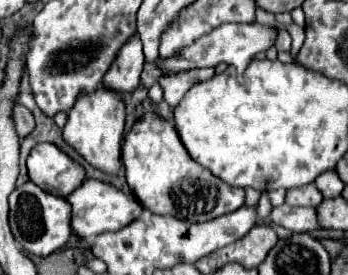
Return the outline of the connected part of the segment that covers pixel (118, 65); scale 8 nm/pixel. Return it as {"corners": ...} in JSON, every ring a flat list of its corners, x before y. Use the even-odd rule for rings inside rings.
{"corners":[[131,36,123,46,121,52,115,56,109,72,103,76,103,86,115,88,117,92,131,92,139,84,139,76,143,70,143,52,139,36]]}

